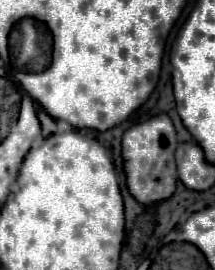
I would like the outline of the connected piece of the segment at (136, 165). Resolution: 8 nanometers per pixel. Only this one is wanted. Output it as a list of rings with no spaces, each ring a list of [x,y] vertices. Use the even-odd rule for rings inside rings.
[[[157,115],[123,133],[121,155],[123,155],[123,169],[125,169],[125,185],[141,205],[155,205],[173,195],[177,183],[175,147],[177,147],[175,127],[167,115]]]

